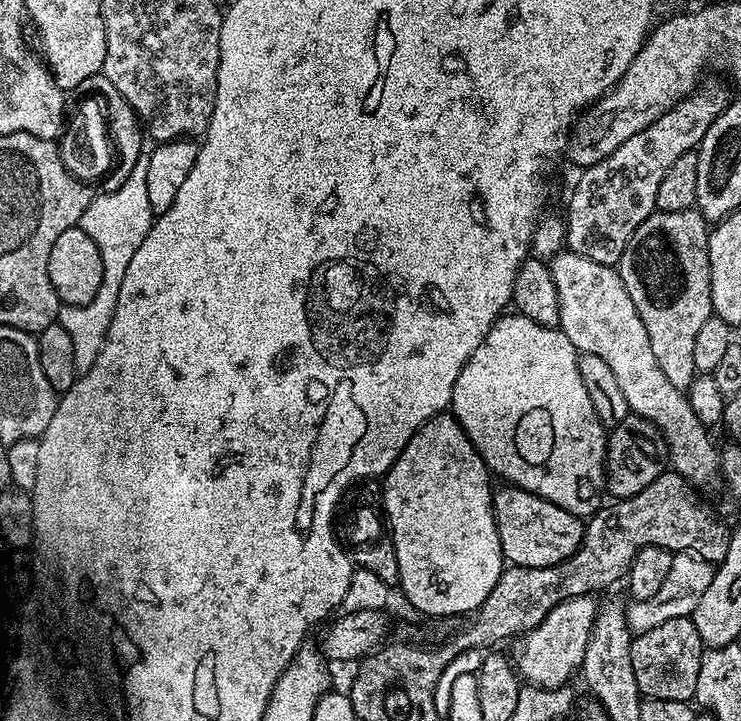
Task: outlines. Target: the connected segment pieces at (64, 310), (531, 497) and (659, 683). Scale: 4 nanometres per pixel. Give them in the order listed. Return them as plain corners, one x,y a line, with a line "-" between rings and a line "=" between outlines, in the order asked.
138,166
128,175
124,184
117,184
111,189
113,192
104,192
93,195
92,204
82,214
78,227
86,230
90,238
98,246
102,254
104,274
102,286
98,294
89,304
70,304
61,307
58,323
70,334
74,342
74,358
77,369
87,370
96,363
104,342
108,338
108,328
112,324
112,315
120,302
122,280
138,246
142,246
142,238
152,229
154,213
150,206
150,194
146,192
146,167
=
515,486
497,487
492,494
492,513
496,519
502,554
509,565
518,568
554,566
568,560
584,540
585,521
538,494
=
691,616
670,618
654,630
639,633
633,639
630,662
634,666
634,678
640,687
641,697
650,700
691,701
698,686
698,670
702,670
702,658
706,645
698,634

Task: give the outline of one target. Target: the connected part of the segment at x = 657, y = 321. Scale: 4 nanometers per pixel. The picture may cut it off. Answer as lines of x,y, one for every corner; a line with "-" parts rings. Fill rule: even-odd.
657,210
644,219
638,230
634,230
618,265
620,277
626,286
626,294
630,294
630,302
634,302
646,326
646,334
650,334
650,350
654,350
654,358
658,358
662,374
666,374
666,379
681,390
687,390
698,375
694,366
694,338
698,338
698,330
702,330
706,318
714,315
710,298
709,231
709,221
695,210

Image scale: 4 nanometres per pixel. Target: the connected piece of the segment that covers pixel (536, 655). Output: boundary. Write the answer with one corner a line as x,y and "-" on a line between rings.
571,596
564,600
536,628
523,633
518,672
529,685
559,689
572,676
572,668
579,669
588,649
588,639
596,621
598,604
592,596

